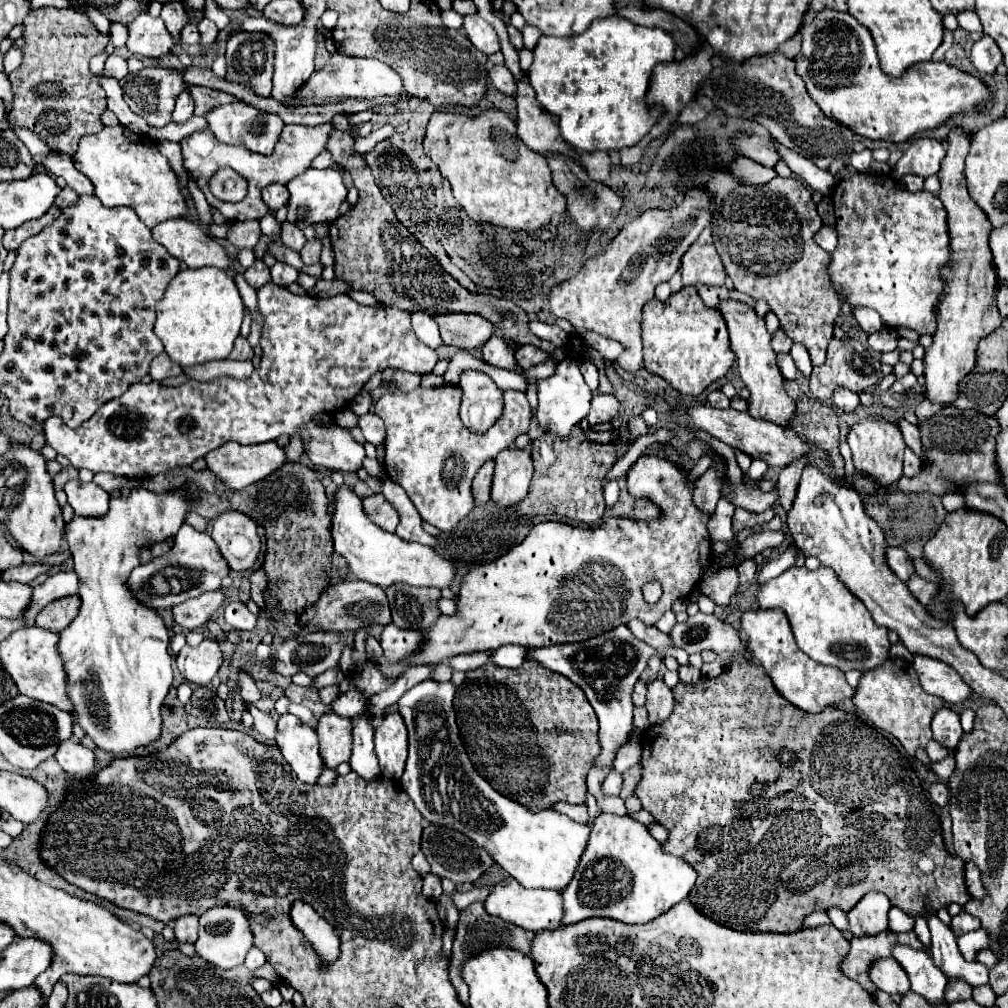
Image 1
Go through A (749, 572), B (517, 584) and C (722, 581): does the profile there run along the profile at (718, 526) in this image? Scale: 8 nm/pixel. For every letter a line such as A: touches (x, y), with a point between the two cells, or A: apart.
A: apart
B: touches (707, 529)
C: apart

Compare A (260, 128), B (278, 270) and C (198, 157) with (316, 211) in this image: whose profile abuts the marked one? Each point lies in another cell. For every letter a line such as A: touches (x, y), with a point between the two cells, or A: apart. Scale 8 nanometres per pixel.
A: apart
B: apart
C: touches (297, 175)

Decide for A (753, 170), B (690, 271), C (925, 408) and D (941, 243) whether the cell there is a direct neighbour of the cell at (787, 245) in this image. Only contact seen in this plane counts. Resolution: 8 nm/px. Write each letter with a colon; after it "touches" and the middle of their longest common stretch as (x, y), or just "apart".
A: touches (759, 183)
B: touches (717, 251)
C: apart
D: touches (830, 279)

